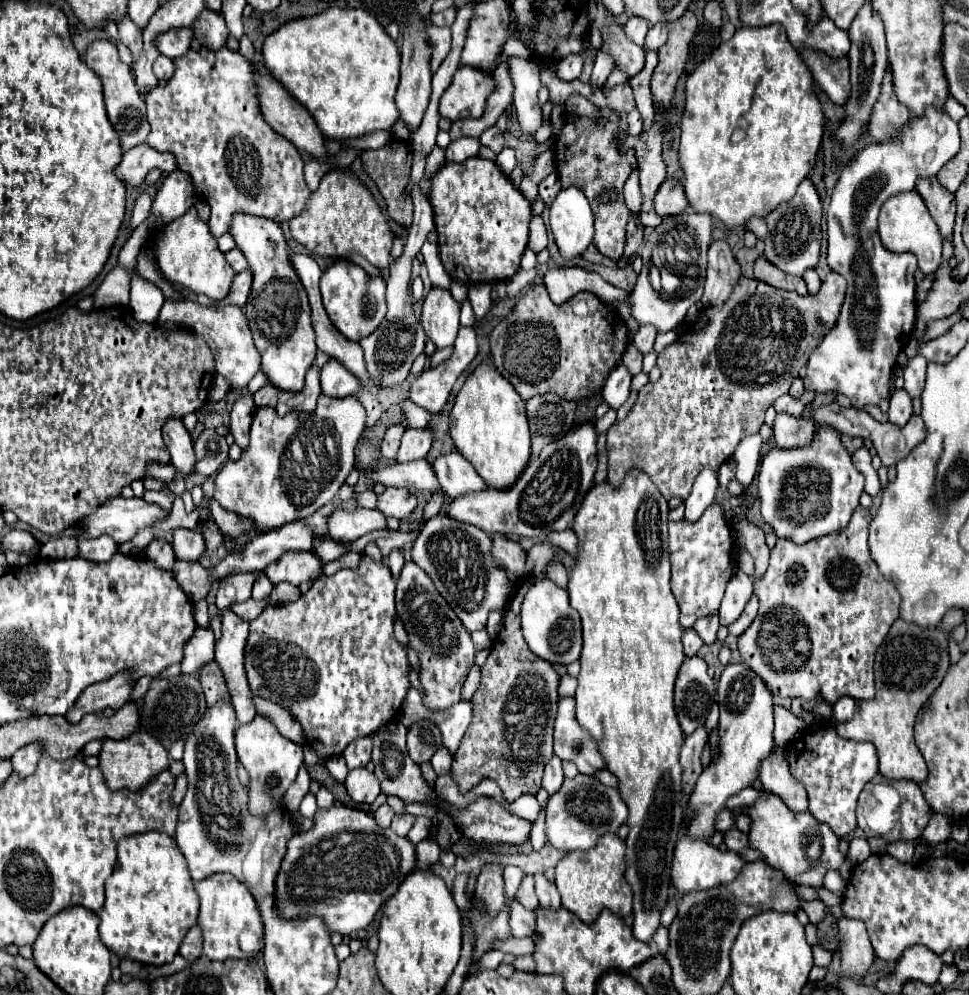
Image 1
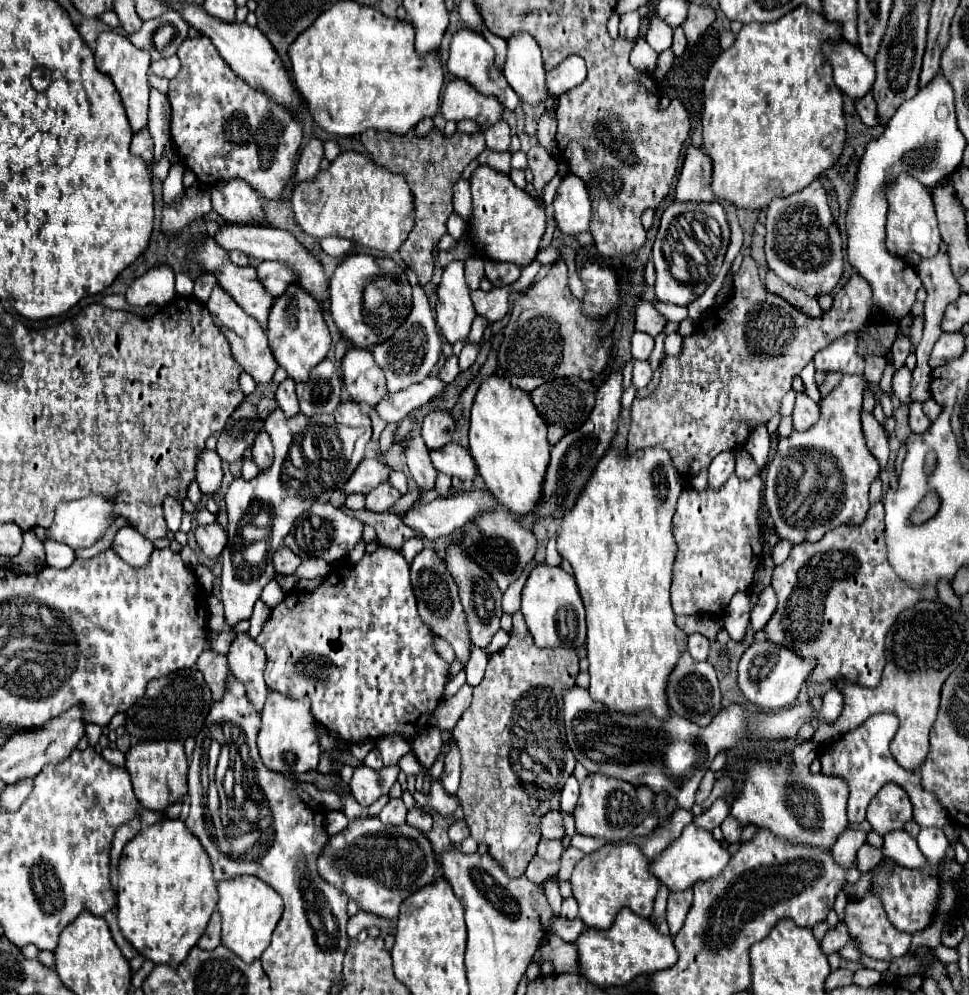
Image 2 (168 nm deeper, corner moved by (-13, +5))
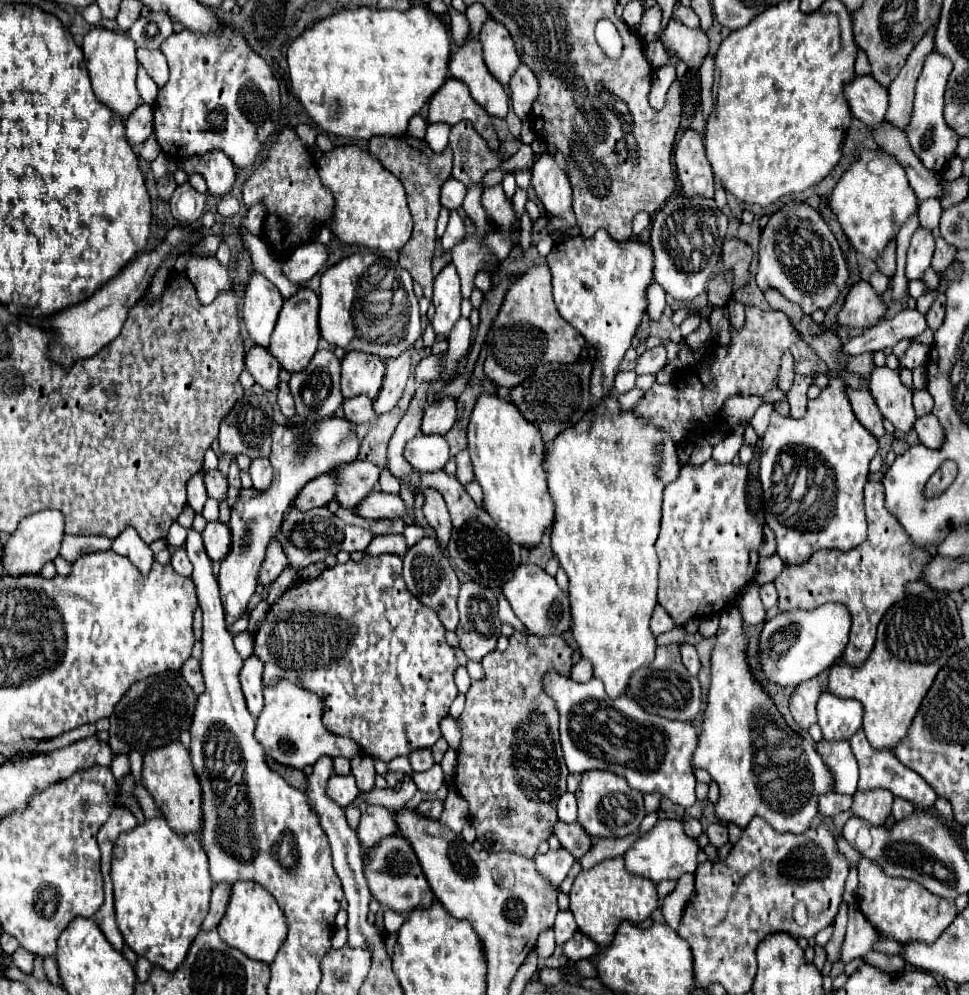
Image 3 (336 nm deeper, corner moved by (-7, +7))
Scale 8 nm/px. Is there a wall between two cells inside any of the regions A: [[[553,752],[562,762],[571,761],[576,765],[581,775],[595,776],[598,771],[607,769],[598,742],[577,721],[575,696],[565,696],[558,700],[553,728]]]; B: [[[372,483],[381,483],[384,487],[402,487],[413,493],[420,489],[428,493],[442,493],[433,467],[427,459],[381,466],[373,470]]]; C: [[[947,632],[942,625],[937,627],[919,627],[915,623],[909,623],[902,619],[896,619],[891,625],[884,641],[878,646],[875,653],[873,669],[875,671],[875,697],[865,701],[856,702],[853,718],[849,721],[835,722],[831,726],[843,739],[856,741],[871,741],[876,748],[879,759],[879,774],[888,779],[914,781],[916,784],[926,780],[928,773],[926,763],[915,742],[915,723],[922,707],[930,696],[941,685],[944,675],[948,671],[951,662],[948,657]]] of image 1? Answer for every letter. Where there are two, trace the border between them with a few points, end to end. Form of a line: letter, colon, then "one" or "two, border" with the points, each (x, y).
A: one
B: one
C: one

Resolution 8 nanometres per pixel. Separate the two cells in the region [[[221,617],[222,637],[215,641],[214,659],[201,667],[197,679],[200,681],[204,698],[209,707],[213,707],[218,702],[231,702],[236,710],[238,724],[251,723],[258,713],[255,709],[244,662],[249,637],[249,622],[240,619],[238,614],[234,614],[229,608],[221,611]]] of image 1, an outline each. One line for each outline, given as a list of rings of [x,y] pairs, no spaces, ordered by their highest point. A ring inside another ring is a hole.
[[[231,609],[221,611],[222,617],[222,637],[215,641],[215,654],[213,661],[220,666],[220,672],[224,676],[228,691],[231,696],[231,705],[236,710],[238,724],[247,724],[256,717],[253,693],[249,687],[249,681],[245,670],[245,650],[249,637],[249,622],[246,622],[238,614],[234,614]]]
[[[216,661],[205,663],[205,666],[201,667],[197,679],[200,681],[204,698],[209,707],[213,707],[218,702],[231,702],[228,686]]]

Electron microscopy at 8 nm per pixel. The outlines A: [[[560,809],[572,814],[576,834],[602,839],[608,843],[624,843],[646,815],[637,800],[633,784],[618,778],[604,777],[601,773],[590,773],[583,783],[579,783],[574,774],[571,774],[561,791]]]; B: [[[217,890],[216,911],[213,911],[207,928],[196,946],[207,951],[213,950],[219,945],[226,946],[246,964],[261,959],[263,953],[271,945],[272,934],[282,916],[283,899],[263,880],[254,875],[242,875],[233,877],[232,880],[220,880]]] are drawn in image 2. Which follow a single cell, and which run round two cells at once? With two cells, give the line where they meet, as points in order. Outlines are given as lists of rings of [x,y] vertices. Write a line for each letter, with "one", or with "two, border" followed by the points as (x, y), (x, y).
A: two, border (580, 783), (579, 795), (571, 813)
B: two, border (216, 911), (221, 920), (221, 944)

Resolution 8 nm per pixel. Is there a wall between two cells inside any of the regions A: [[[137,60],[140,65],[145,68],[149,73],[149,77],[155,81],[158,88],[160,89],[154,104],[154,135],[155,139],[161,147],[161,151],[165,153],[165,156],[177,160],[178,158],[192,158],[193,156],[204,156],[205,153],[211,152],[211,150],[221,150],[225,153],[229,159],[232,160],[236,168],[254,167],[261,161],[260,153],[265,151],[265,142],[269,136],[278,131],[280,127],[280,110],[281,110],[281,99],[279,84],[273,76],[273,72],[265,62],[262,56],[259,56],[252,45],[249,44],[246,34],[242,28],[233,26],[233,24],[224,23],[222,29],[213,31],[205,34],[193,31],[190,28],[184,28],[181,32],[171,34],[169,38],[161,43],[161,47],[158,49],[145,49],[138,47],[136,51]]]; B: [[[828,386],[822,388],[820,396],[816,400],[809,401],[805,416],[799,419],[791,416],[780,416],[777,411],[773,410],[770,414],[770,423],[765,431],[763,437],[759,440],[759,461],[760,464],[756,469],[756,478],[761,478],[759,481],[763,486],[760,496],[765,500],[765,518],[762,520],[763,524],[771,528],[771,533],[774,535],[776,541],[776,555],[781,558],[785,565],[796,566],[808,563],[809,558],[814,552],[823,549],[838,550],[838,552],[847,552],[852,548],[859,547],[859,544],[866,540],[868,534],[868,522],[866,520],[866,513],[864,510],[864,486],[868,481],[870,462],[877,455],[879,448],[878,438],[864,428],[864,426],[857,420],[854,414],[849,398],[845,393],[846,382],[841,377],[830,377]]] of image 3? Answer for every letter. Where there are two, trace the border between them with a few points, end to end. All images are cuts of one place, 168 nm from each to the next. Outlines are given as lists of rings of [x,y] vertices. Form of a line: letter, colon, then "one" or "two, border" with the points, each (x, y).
A: two, border (159, 49), (166, 60), (169, 70), (166, 81), (159, 88)
B: one

